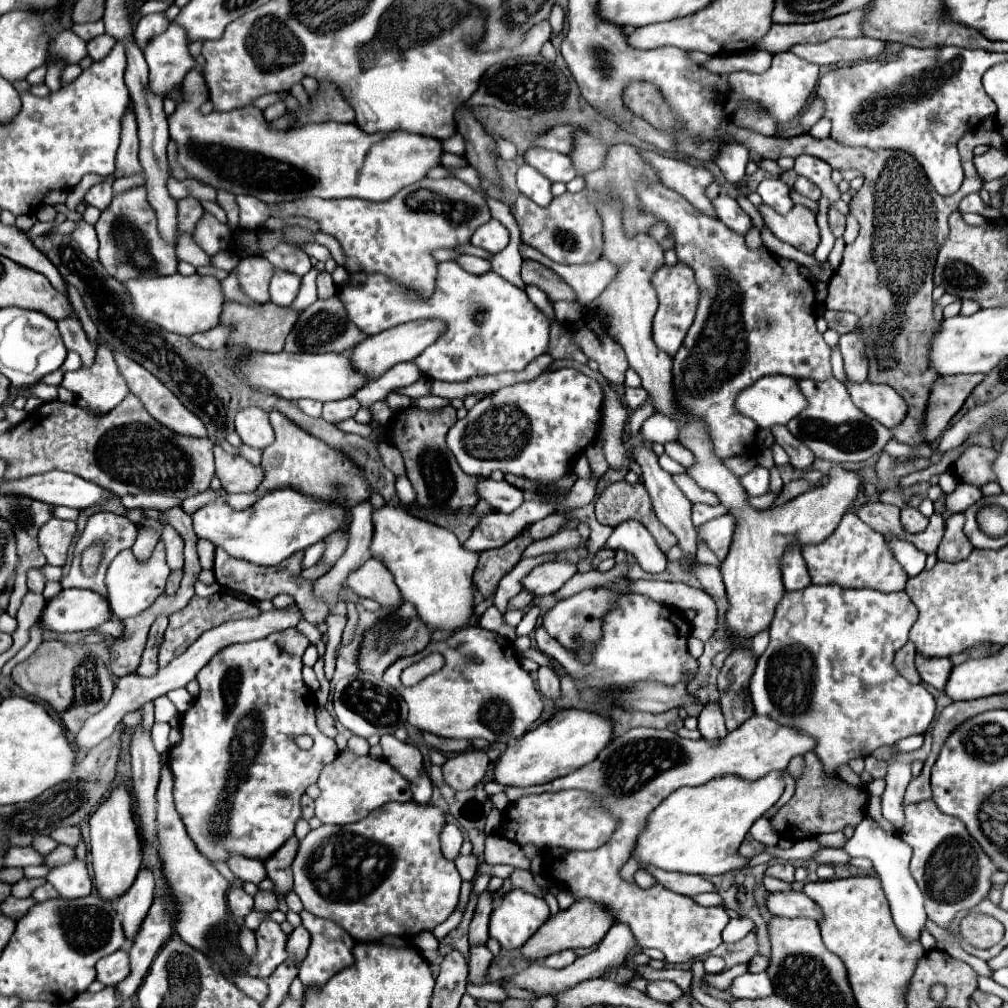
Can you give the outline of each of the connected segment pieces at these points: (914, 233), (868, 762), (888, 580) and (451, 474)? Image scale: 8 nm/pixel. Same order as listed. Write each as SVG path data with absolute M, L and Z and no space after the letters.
M675 121L675 127L663 129L665 133L671 133L677 137L679 145L677 145L677 155L683 157L693 157L697 161L715 161L715 157L721 153L723 145L729 141L741 143L745 145L755 157L759 159L771 159L777 161L779 157L799 157L803 153L809 153L813 157L819 157L823 161L827 161L833 169L857 169L863 173L865 183L863 187L857 191L857 197L851 203L851 211L857 217L861 231L857 235L857 239L845 247L843 253L843 263L839 265L839 269L833 273L833 277L829 279L829 289L827 289L827 299L825 299L825 307L827 309L835 309L835 311L851 311L857 315L859 323L857 323L857 333L863 337L865 343L865 353L869 359L869 381L871 383L883 383L883 385L891 385L905 401L907 401L907 417L895 427L893 437L899 439L901 443L907 445L917 445L921 443L919 437L919 423L923 419L923 411L927 405L927 397L929 397L929 387L931 383L937 379L937 373L929 367L927 363L927 351L929 351L929 341L933 337L933 333L937 331L939 323L933 321L933 301L931 301L931 291L933 291L933 267L935 267L935 257L939 247L943 245L945 237L947 237L947 219L953 211L957 211L959 201L969 195L969 193L979 193L983 187L983 179L975 173L975 165L973 165L973 149L981 143L989 143L989 147L1001 147L1005 149L1005 141L1001 137L1001 133L997 131L985 131L985 129L973 129L969 133L965 133L959 141L959 151L963 151L963 171L965 171L965 181L961 185L961 189L955 195L949 197L941 197L939 193L935 193L935 189L931 187L931 183L927 181L925 173L921 171L921 167L915 163L915 159L911 159L907 153L903 151L891 151L891 149L881 149L881 151L871 151L871 149L863 149L863 147L845 147L837 141L827 139L813 139L809 133L807 135L799 135L799 137L765 137L757 131L751 129L743 129L737 127L733 121L721 121L715 137L711 141L695 141L691 137L687 137L681 129L681 125Z
M867 755L867 757L865 757L865 771L871 773L871 777L885 777L885 773L887 773L887 763L875 759L873 755Z
M845 513L839 527L819 545L805 545L801 555L807 563L811 583L837 583L841 587L871 587L877 591L903 591L907 573L895 561L885 537L865 525L855 513Z
M451 405L439 409L437 413L419 407L407 407L399 411L391 423L385 425L387 441L401 451L407 467L407 477L417 491L417 503L423 507L451 511L461 507L475 507L479 503L479 493L475 493L475 485L479 485L479 481L485 481L487 477L471 477L463 473L459 463L455 461L455 455L445 443L445 435L455 421L457 415Z

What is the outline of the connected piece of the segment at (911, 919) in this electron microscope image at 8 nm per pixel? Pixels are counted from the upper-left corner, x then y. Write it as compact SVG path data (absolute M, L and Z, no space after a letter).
M863 817L863 821L857 825L855 835L847 841L847 845L843 847L851 857L867 857L873 863L873 869L877 871L883 889L885 889L885 897L889 901L891 913L893 913L893 921L897 925L897 929L901 931L901 935L909 941L917 941L921 931L925 929L927 915L923 909L923 893L919 891L919 887L915 885L915 879L911 877L909 871L909 861L911 861L911 847L907 843L901 841L899 835L881 829L881 825L871 819L871 817Z

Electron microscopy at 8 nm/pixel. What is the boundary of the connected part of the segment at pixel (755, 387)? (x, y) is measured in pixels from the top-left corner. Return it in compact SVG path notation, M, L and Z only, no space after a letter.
M765 375L739 393L735 407L745 417L753 419L761 429L771 429L775 425L787 425L793 417L797 417L807 407L807 397L803 397L803 391L799 389L799 379L787 375Z

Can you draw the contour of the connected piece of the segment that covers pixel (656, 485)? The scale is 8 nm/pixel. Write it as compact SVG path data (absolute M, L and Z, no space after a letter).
M635 447L633 449L635 461L641 465L643 469L643 485L647 487L651 501L653 501L653 509L659 517L659 521L663 525L667 525L667 529L671 529L671 533L679 539L679 547L683 551L687 551L691 555L691 559L695 559L695 551L697 551L697 529L691 521L691 501L687 501L687 497L683 497L683 493L679 489L675 489L675 483L671 479L669 473L665 473L659 463L657 463L657 455L645 447Z

